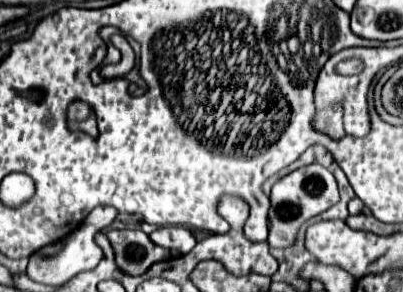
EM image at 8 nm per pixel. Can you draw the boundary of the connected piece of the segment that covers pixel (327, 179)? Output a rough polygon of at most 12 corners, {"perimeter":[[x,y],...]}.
{"perimeter":[[312,163],[270,195],[270,247],[340,201],[334,175]]}

